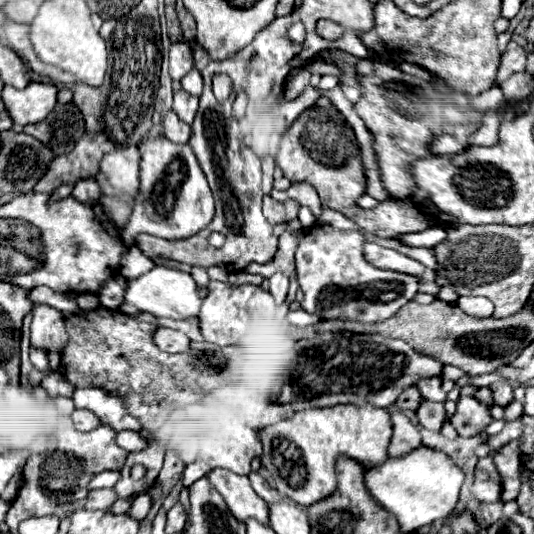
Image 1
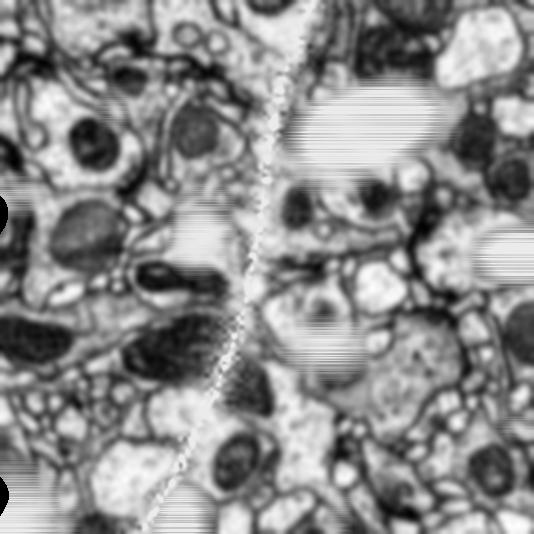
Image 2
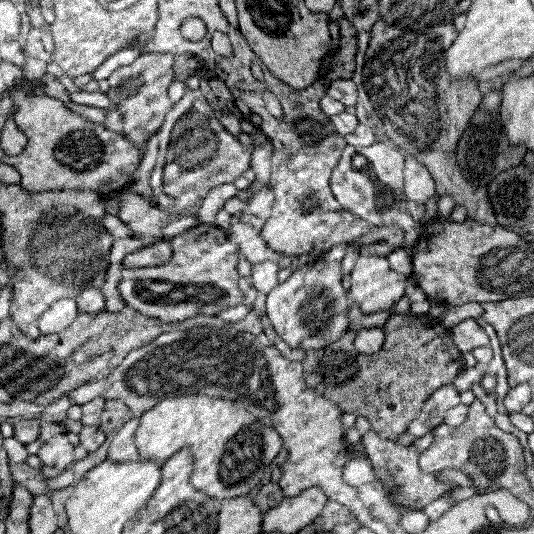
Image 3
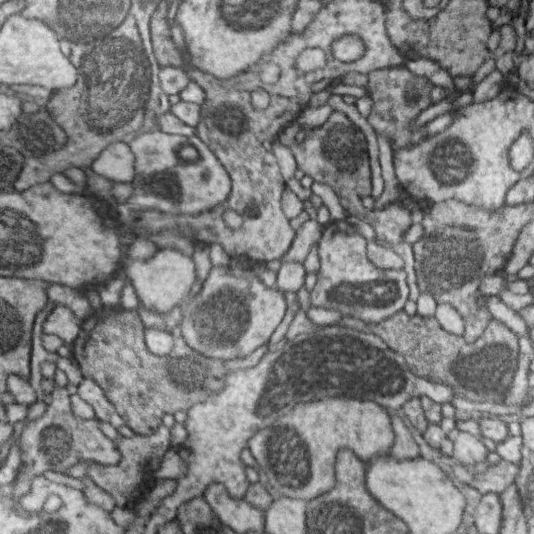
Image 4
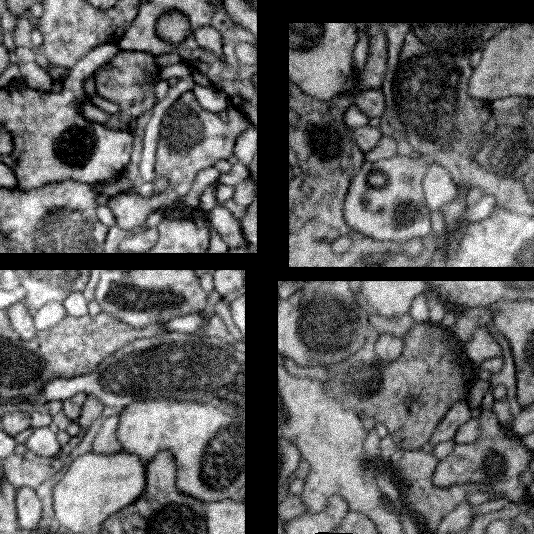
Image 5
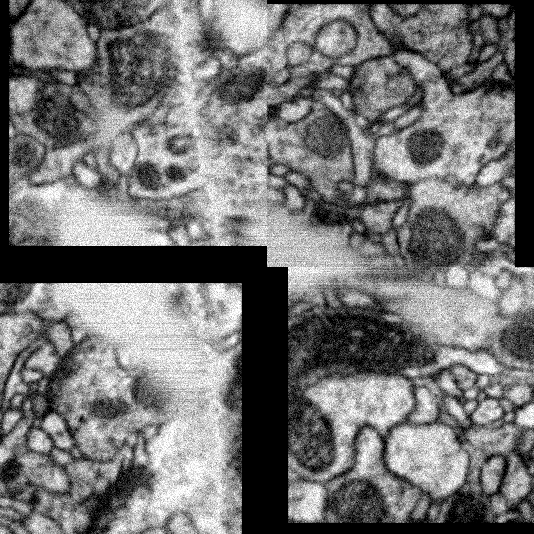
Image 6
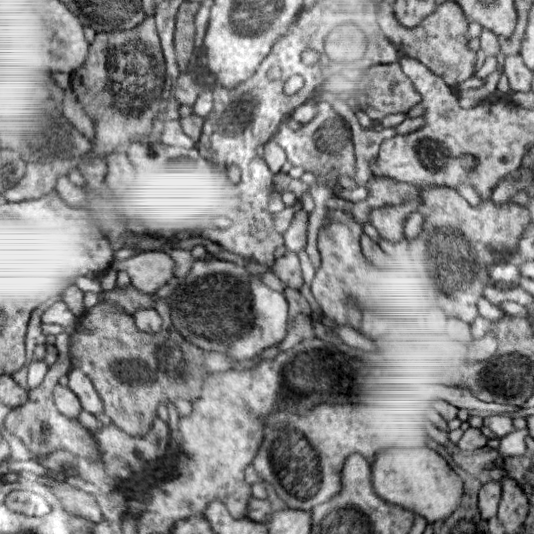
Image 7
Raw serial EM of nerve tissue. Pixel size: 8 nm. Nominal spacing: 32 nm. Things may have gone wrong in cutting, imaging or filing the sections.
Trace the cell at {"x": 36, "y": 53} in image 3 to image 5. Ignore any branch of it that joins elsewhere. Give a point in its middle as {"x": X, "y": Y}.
{"x": 21, "y": 35}

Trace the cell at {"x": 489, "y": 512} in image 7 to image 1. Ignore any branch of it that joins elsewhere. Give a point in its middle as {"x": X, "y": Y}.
{"x": 488, "y": 484}

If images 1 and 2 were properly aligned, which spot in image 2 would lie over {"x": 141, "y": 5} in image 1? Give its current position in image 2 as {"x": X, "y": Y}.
{"x": 383, "y": 17}

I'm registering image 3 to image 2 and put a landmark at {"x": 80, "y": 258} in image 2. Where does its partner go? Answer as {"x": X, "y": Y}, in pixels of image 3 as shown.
{"x": 62, "y": 271}

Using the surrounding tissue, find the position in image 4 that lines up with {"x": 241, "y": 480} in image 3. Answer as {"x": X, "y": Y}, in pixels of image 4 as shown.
{"x": 287, "y": 482}

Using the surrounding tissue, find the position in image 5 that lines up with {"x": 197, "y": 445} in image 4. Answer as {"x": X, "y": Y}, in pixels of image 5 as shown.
{"x": 353, "y": 456}

